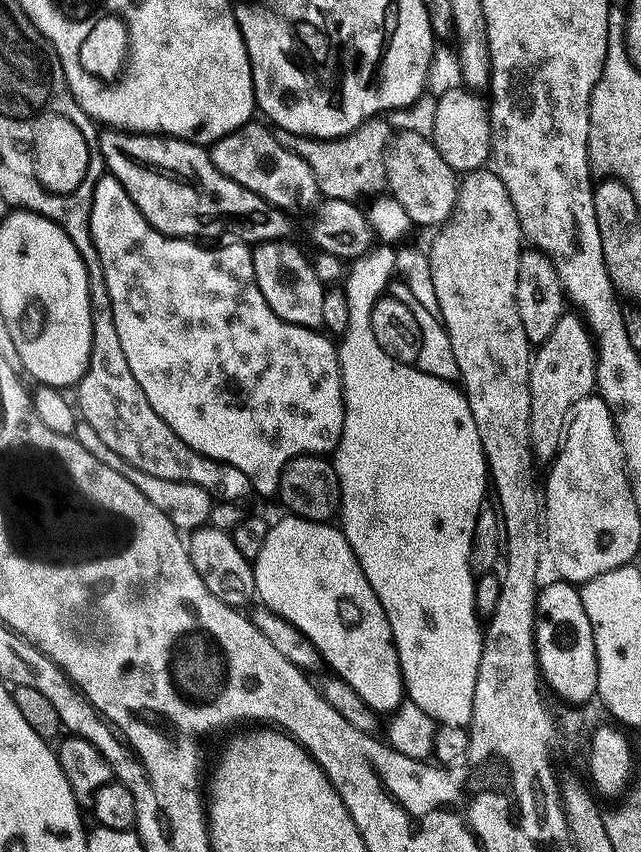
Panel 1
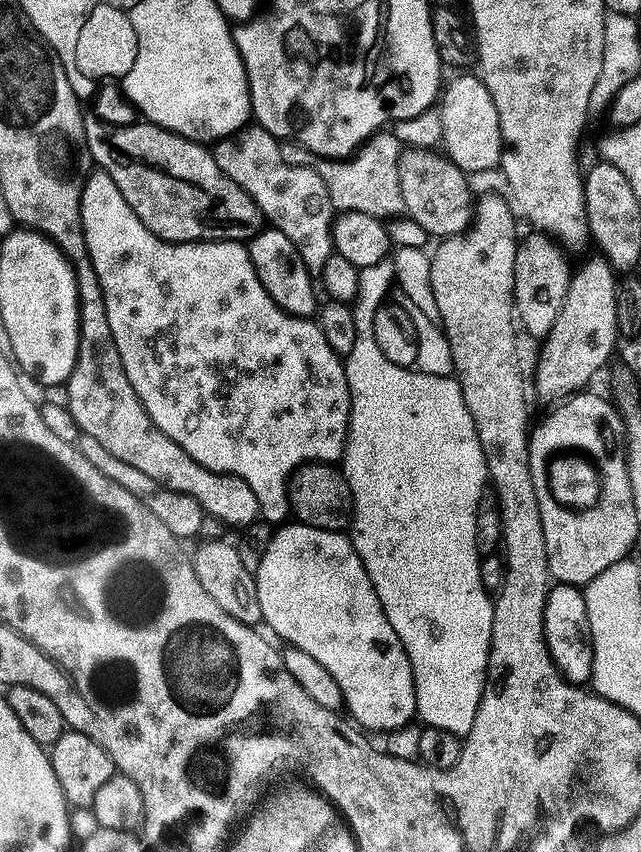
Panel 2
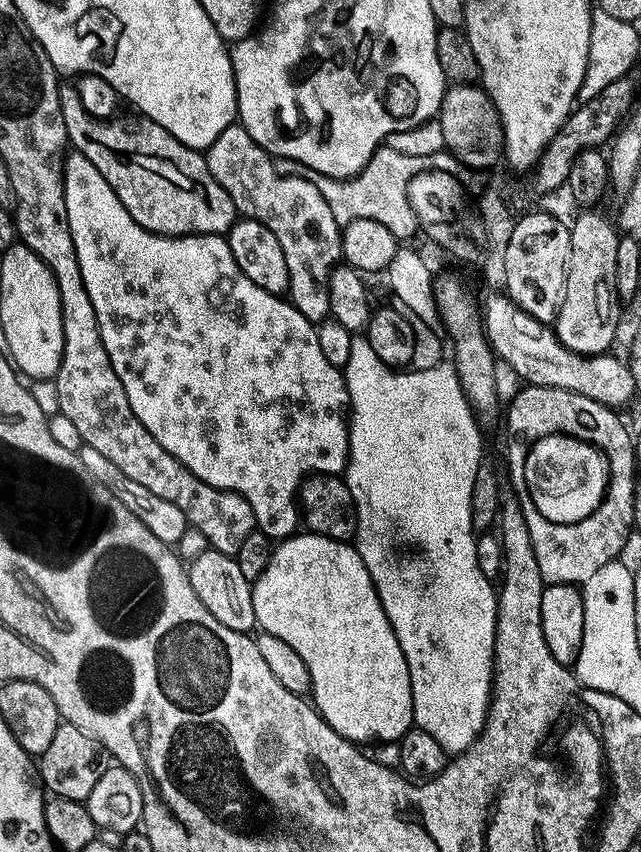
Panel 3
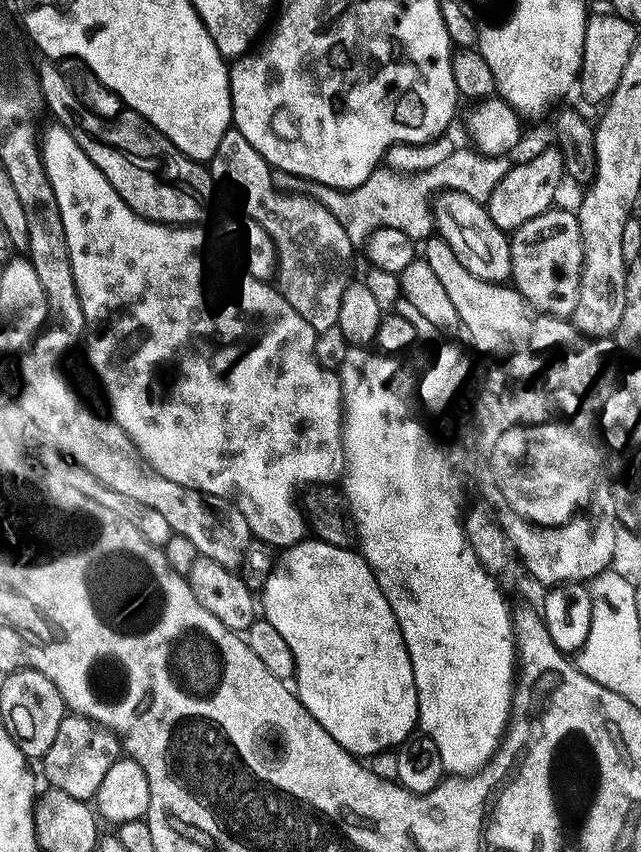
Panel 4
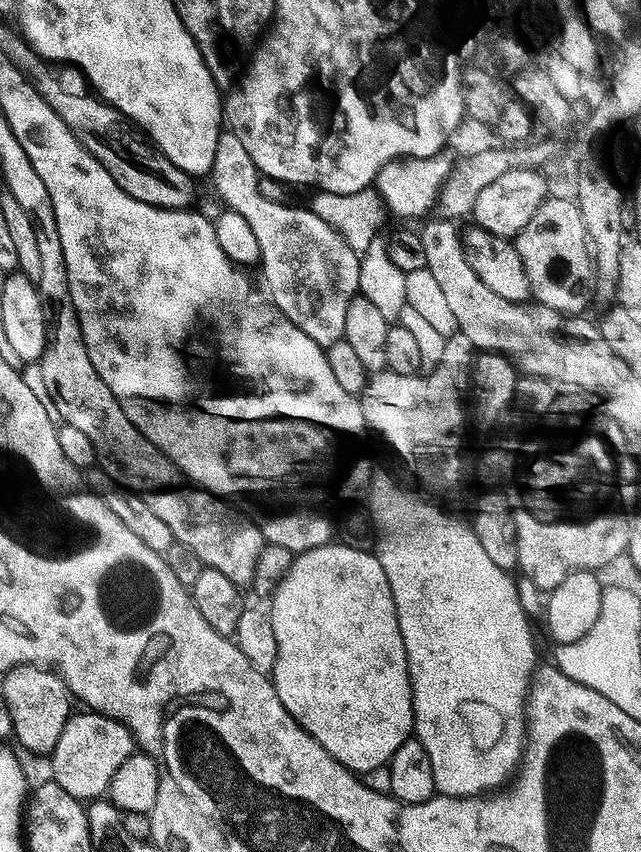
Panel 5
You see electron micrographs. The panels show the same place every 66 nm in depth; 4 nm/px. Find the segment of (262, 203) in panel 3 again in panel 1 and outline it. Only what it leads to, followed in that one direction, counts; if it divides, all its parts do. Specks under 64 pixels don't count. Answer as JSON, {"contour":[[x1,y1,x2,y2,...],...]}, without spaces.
{"contour":[[253,122,240,128,234,135,218,141,210,151,214,166,218,166,220,173,258,194,275,208,295,214,313,211,321,203,316,176,308,162,281,146,277,135,265,123]]}

